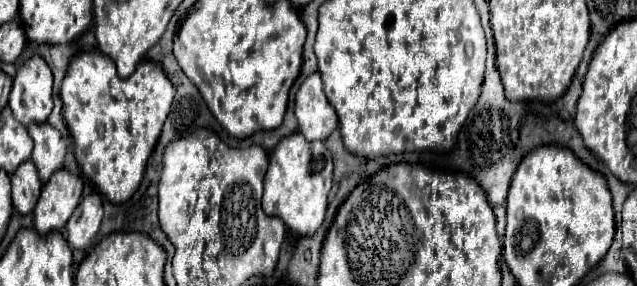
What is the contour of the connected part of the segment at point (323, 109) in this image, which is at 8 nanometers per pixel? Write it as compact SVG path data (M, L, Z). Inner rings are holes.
M320 74L304 80L296 94L296 118L306 140L326 140L338 126L338 116L324 96Z

